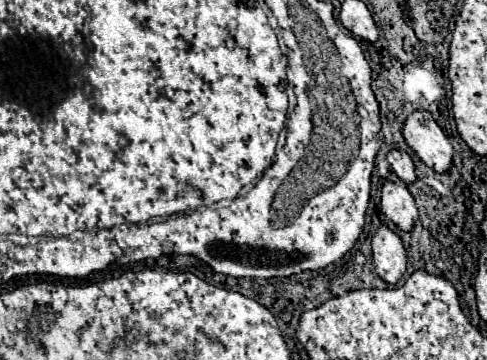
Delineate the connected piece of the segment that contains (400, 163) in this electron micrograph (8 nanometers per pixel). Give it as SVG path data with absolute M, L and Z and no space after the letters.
M392 149L386 159L388 159L388 163L392 165L394 173L396 173L404 183L414 183L414 181L416 181L414 163L412 163L412 159L410 159L410 155L408 155L406 151Z

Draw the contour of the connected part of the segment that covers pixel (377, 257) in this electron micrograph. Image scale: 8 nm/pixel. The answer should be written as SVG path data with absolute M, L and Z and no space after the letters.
M384 223L372 237L372 255L376 273L390 285L398 283L406 271L406 249L398 233Z

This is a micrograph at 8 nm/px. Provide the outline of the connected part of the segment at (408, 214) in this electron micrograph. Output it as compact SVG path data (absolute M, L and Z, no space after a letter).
M386 181L382 187L382 213L394 221L402 231L410 231L418 219L414 197L404 183Z

